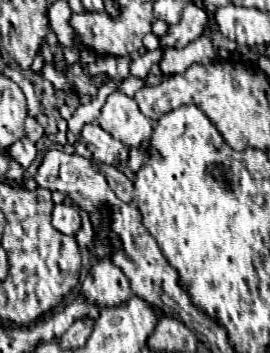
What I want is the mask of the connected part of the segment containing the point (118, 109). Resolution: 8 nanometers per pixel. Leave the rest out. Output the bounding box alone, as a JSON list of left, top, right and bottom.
[98,92,152,148]

